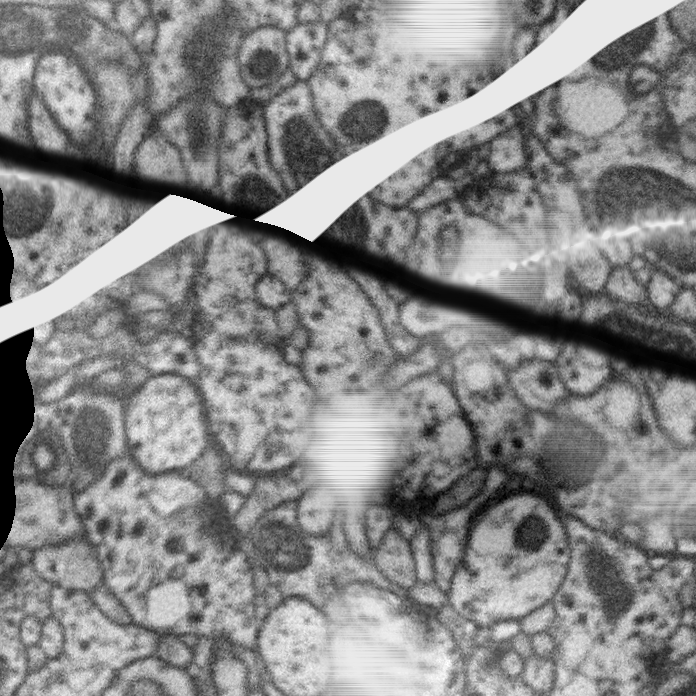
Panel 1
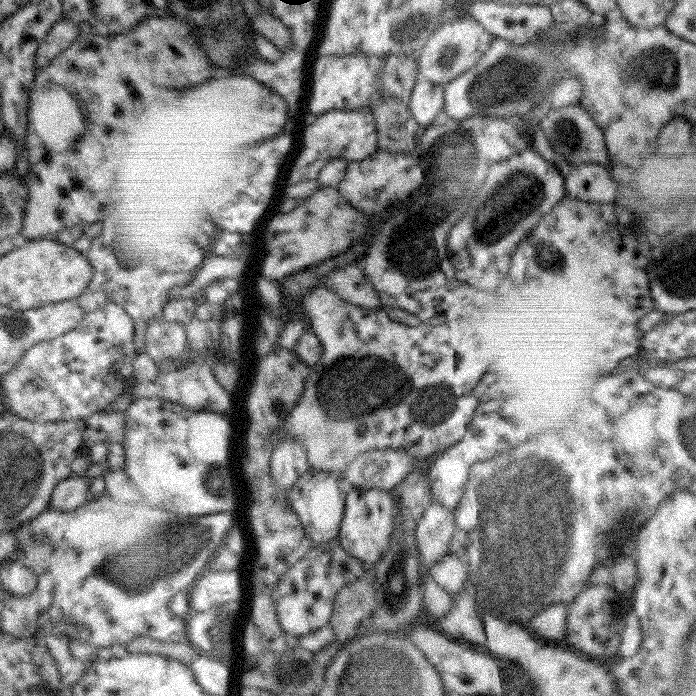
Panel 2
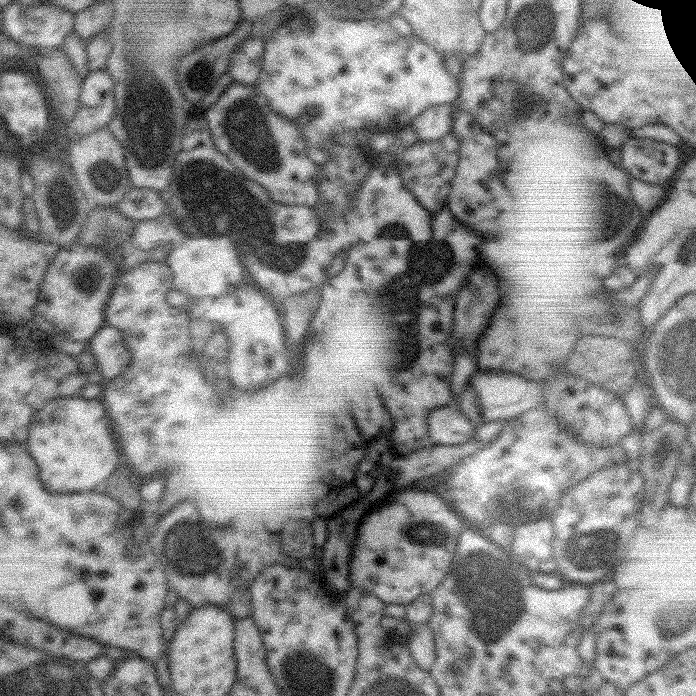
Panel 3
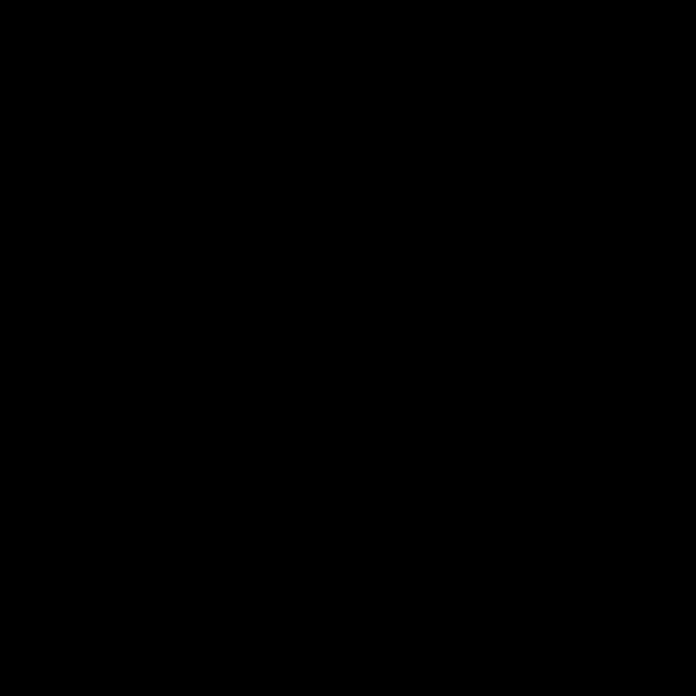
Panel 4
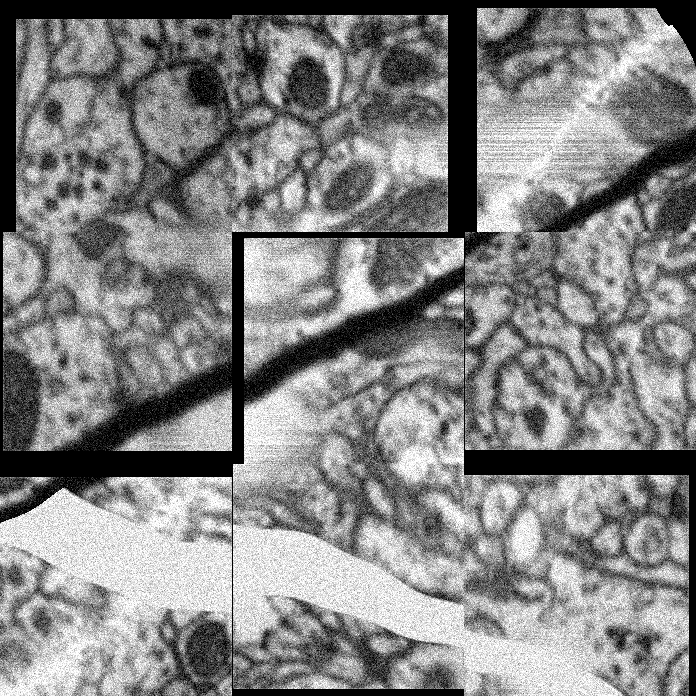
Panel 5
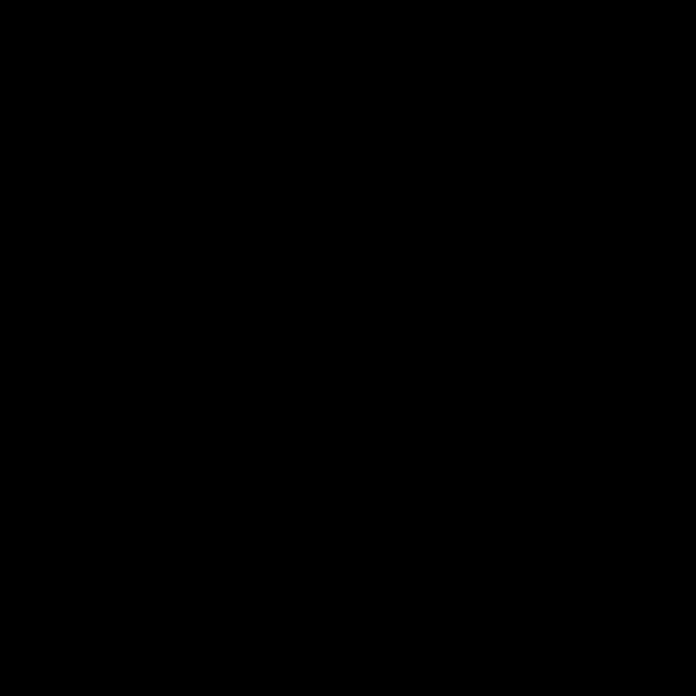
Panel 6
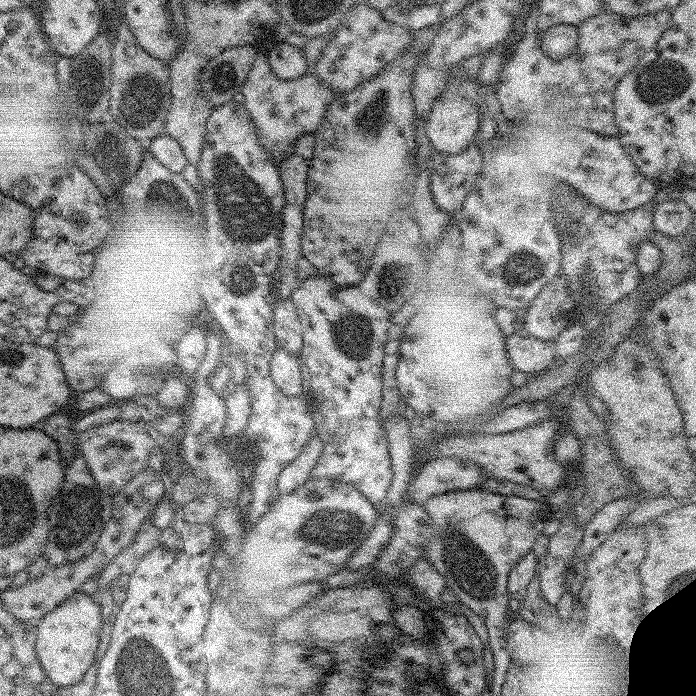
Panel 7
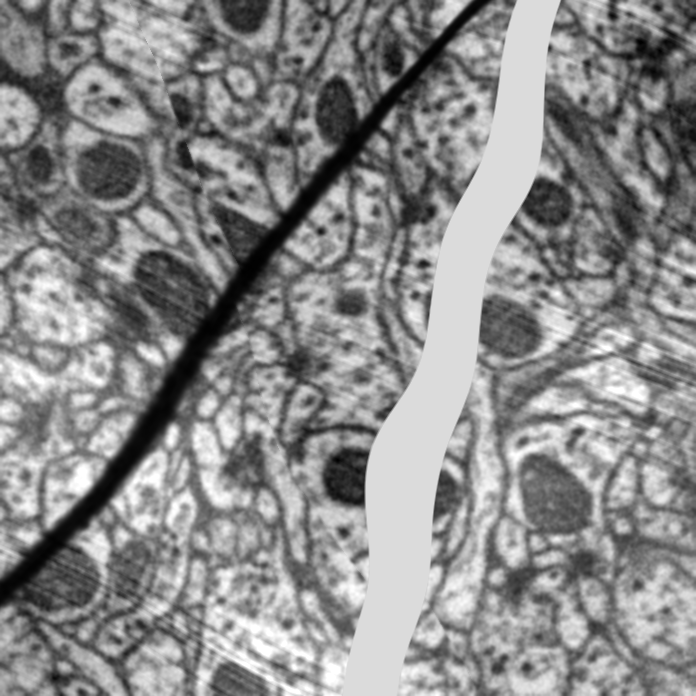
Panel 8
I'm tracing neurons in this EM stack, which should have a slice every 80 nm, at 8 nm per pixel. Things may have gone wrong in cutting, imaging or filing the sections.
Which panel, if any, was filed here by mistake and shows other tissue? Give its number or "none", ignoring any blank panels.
none

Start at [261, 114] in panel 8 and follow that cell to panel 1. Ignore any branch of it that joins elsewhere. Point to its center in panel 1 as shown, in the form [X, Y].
[357, 234]

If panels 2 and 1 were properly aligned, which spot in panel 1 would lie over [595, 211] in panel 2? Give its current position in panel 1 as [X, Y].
[330, 56]

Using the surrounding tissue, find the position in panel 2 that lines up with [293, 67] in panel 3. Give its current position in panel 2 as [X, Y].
[588, 236]

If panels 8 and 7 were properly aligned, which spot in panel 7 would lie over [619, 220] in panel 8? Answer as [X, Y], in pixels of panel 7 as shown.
[586, 289]

